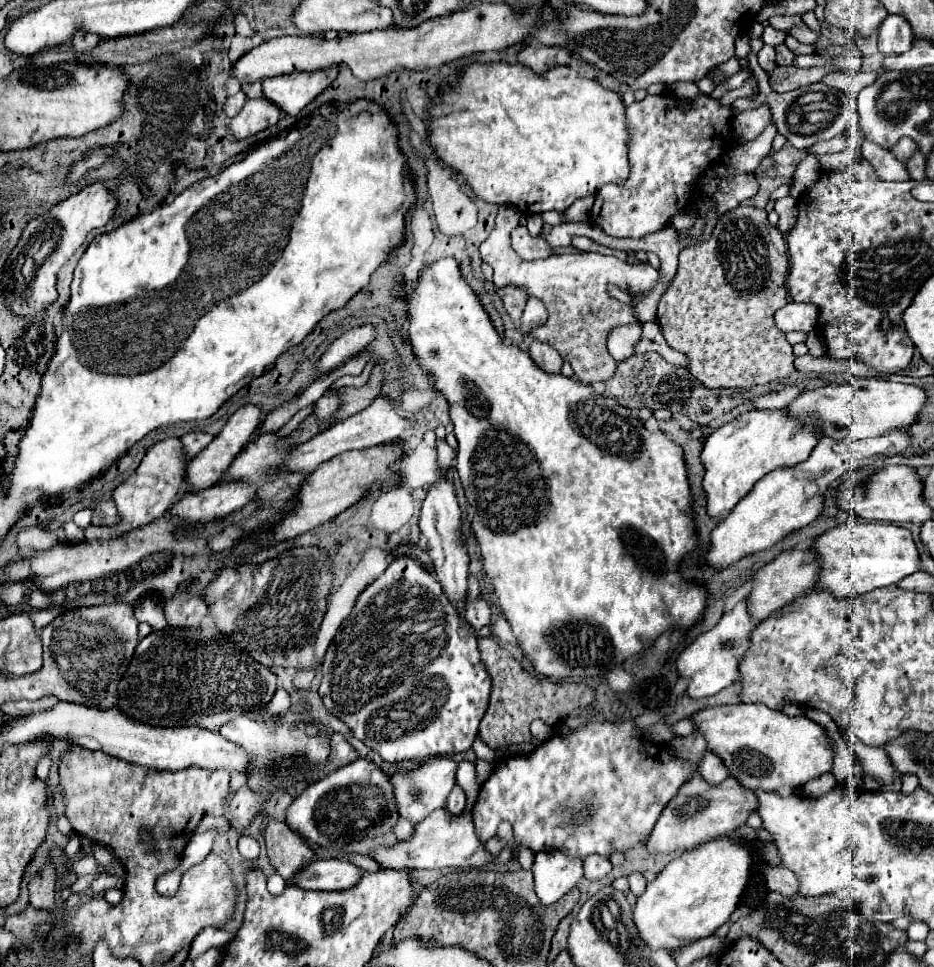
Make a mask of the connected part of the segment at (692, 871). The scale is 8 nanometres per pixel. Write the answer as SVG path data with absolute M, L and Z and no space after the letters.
M712 839L696 849L684 851L656 875L656 879L650 881L646 891L638 897L634 923L640 939L654 951L676 951L702 937L710 937L738 907L752 863L752 851L728 839Z

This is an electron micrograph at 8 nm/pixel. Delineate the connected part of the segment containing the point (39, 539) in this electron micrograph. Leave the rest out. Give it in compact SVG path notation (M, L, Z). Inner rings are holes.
M38 527L22 529L17 537L20 549L34 547L36 550L48 550L60 543L68 543L63 528L57 530L41 530Z

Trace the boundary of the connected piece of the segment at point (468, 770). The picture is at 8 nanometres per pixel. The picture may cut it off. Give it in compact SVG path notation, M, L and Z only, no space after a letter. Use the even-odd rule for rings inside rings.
M462 761L458 765L458 773L456 773L456 783L462 785L468 793L468 805L466 805L466 811L472 807L472 803L476 801L476 795L478 795L478 783L476 783L476 771L474 771L474 763L468 763L468 761Z

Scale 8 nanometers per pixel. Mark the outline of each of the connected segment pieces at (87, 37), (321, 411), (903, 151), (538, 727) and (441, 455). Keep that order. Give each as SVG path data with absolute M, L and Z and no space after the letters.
M76 33L76 37L72 39L72 51L84 53L88 49L94 49L98 41L100 41L100 37L96 33Z
M332 391L332 393L324 393L324 395L316 401L314 415L320 417L322 421L328 421L328 419L334 415L334 411L338 409L338 405L340 405L340 397L338 397L336 391Z
M904 137L904 139L900 139L900 141L896 143L896 147L892 147L892 153L894 153L900 161L906 163L906 159L914 153L914 149L916 149L916 143L914 143L912 139Z
M534 721L532 723L532 735L542 743L542 741L548 741L552 735L554 735L554 729L550 725L546 725L544 721Z
M438 439L436 449L438 449L438 469L444 471L444 467L452 465L452 459L454 459L456 451L446 443L446 439Z

